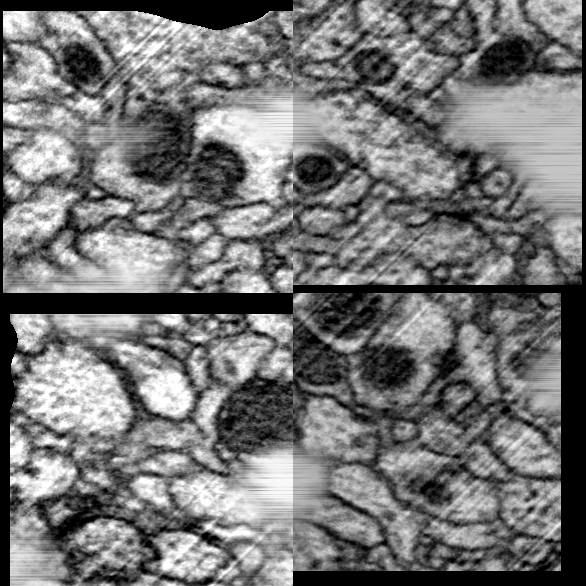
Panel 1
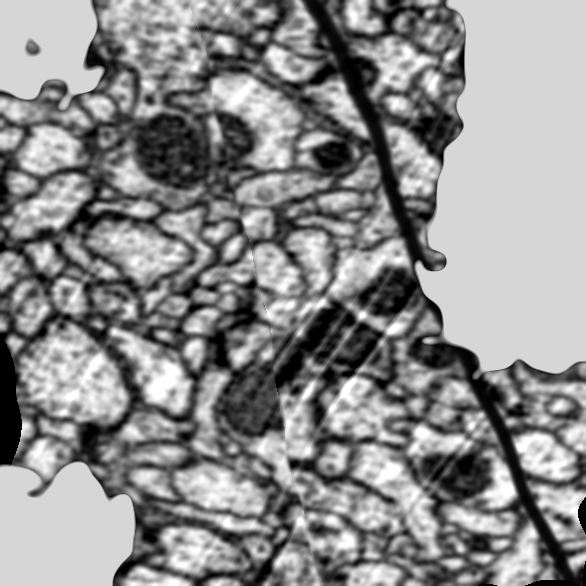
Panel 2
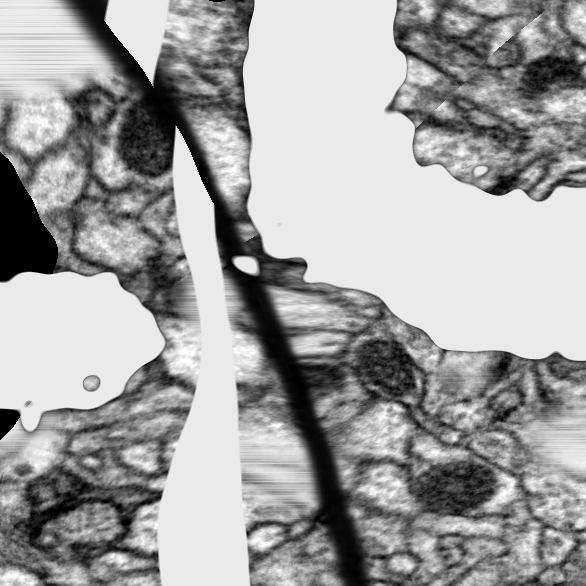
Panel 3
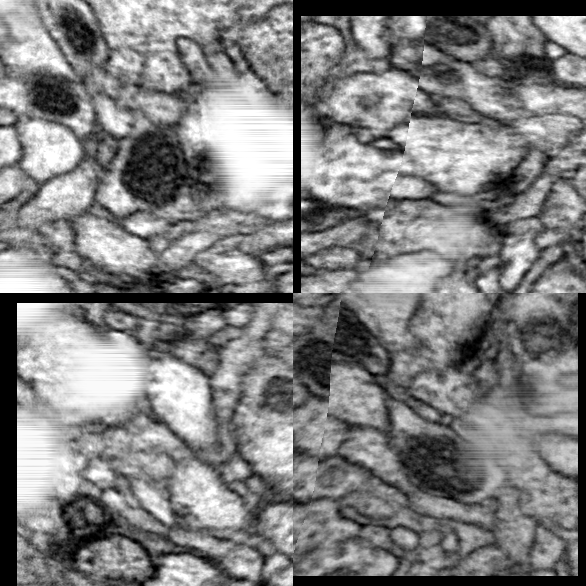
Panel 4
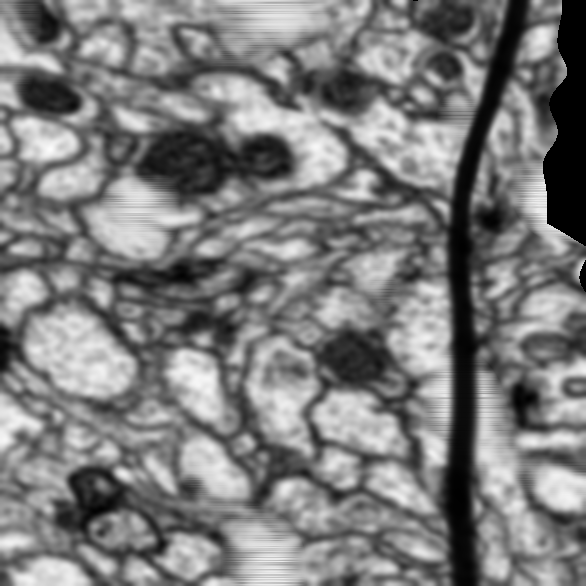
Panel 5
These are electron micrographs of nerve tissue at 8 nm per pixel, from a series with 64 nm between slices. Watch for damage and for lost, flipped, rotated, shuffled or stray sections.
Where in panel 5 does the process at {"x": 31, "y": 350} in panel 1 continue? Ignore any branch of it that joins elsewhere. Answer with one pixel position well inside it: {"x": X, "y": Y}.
{"x": 21, "y": 288}

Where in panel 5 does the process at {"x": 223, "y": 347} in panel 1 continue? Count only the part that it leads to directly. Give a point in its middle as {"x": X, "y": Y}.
{"x": 298, "y": 309}

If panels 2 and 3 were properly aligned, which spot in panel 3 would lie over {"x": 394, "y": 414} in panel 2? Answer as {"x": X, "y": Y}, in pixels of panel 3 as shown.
{"x": 415, "y": 439}

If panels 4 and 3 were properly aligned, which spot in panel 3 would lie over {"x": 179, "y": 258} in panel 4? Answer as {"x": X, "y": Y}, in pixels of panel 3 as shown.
{"x": 171, "y": 233}

